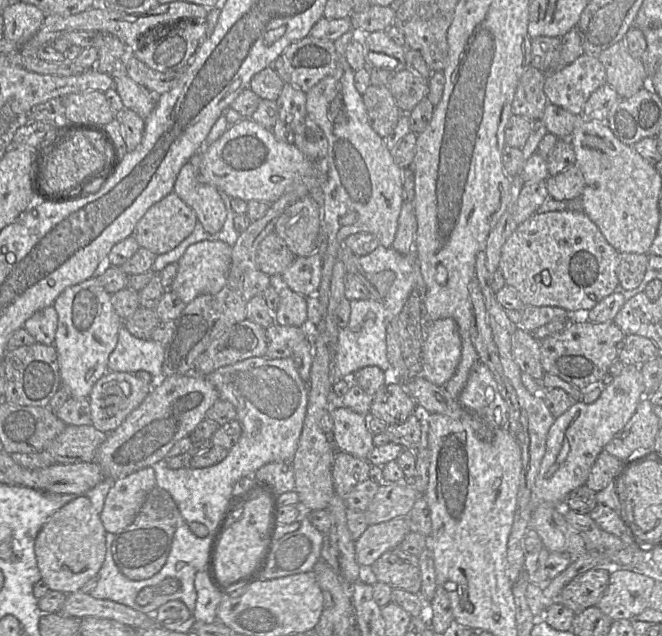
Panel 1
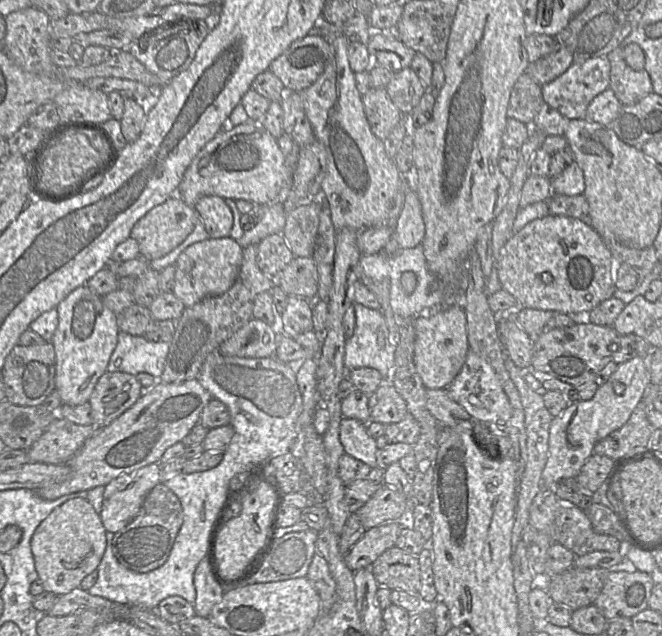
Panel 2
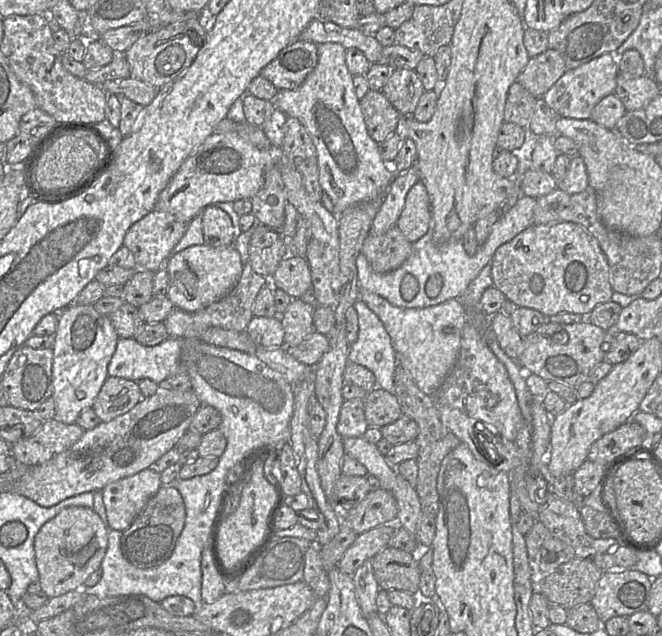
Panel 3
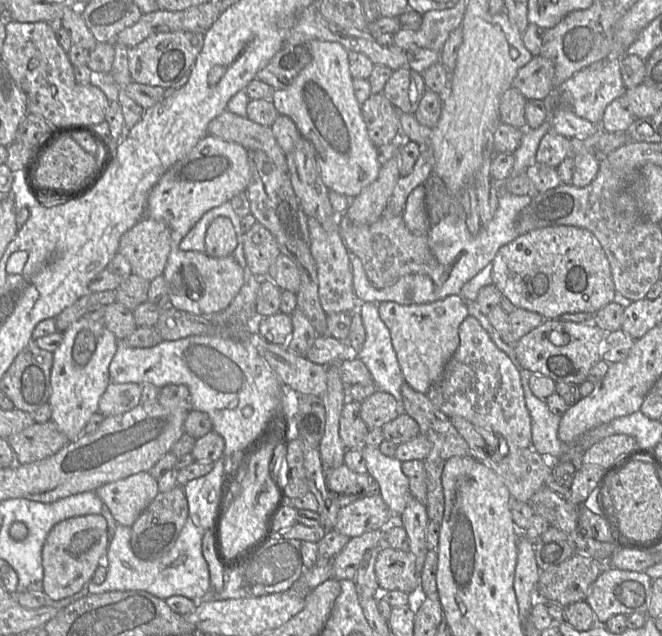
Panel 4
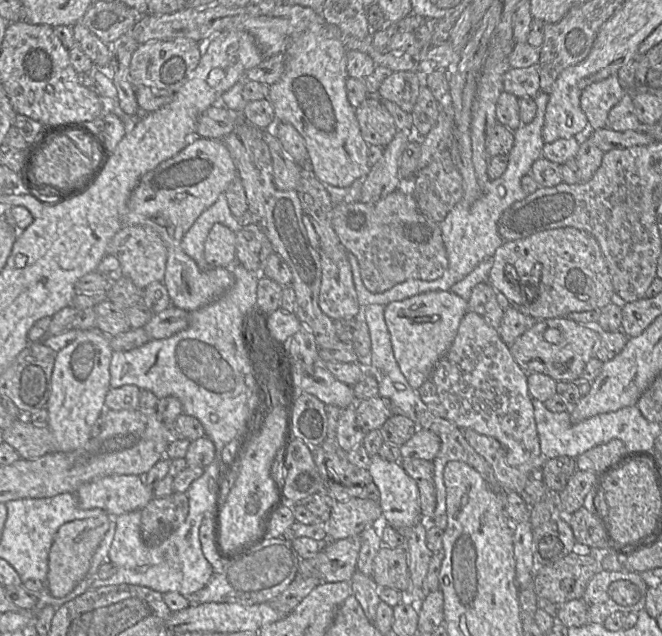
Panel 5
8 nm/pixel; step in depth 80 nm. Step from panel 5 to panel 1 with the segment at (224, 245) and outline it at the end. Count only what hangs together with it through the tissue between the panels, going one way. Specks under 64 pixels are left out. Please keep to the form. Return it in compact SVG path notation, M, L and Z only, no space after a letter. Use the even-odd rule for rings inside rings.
M200 152L183 165L173 191L196 213L206 232L215 236L222 229L227 210L217 188L198 181Z

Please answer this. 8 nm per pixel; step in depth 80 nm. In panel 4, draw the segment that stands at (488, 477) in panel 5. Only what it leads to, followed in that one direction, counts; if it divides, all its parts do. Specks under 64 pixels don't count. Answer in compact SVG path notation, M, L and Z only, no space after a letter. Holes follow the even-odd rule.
M407 382L401 385L401 409L412 417L419 426L419 434L425 436L431 443L432 448L424 460L424 467L427 476L427 503L426 511L428 519L440 524L444 513L444 495L441 483L441 475L444 465L448 459L454 456L470 457L471 450L467 442L459 434L450 421L450 418L437 409L428 399L426 394L414 390Z

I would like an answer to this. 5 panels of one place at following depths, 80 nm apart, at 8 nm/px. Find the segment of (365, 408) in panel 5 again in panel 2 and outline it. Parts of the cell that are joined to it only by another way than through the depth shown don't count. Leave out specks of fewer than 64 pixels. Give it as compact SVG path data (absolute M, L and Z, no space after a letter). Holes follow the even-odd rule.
M383 382L369 395L368 407L370 420L384 425L398 423L408 415L405 400L388 382Z

